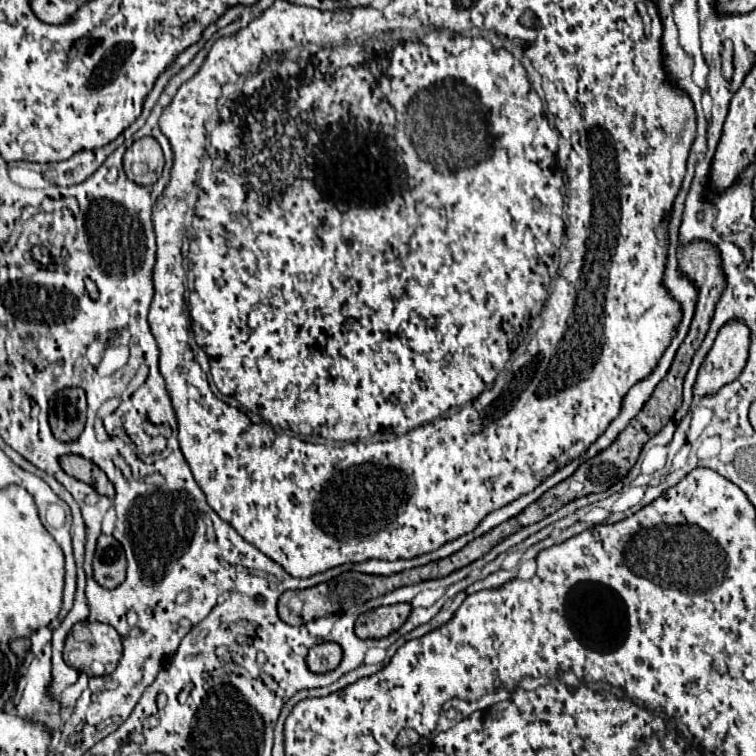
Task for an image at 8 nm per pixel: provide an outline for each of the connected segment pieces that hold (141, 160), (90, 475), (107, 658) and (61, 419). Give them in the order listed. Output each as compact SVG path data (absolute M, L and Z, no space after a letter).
M155 138L135 140L123 154L123 168L129 180L141 186L155 184L163 170L163 152Z
M65 454L65 456L59 458L59 464L69 476L91 484L99 494L105 494L107 498L115 496L113 484L109 482L107 474L97 464L93 464L91 460L83 458L83 456L77 456L77 454Z
M77 622L71 628L71 632L67 634L65 650L63 650L63 660L69 666L77 668L79 672L89 670L89 664L93 660L99 660L105 666L105 674L111 674L117 668L119 660L121 660L121 636L109 624L101 624L101 622Z
M63 388L49 402L49 424L53 436L61 442L79 438L85 426L85 392L81 388Z

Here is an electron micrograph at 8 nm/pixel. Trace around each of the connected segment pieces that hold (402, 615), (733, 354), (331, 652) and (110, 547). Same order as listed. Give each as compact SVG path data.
M407 602L373 608L357 618L355 634L359 638L389 636L391 632L399 630L405 624L405 620L409 618L409 612L411 612L411 604L407 604Z
M743 320L727 322L719 330L709 354L705 356L699 368L693 394L695 396L713 394L721 386L739 378L747 362L747 350L749 350L747 324Z
M321 642L321 644L315 644L309 654L307 654L307 668L311 672L329 672L333 670L335 666L339 666L343 658L343 650L337 642Z
M101 534L93 558L95 580L105 588L115 588L125 580L125 568L127 562L123 546L113 536Z

